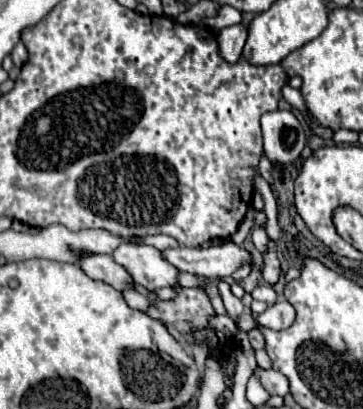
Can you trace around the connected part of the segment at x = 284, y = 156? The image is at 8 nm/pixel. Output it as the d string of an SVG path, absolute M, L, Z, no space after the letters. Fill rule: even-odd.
M289 110L267 112L261 118L265 156L273 164L293 164L305 148L305 130Z

